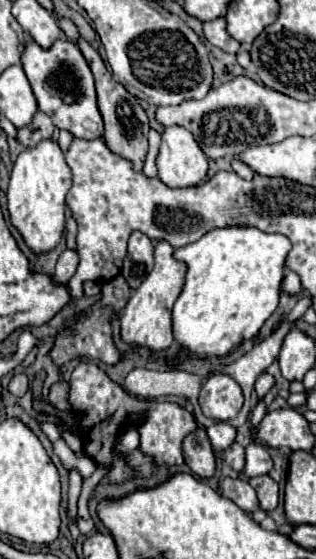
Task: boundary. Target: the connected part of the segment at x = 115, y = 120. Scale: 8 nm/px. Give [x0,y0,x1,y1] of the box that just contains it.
[56,17,150,171]

